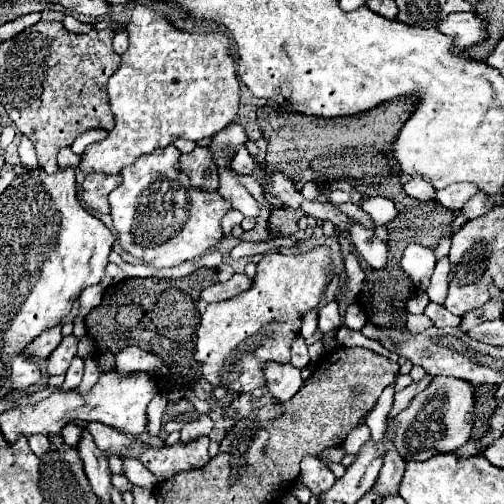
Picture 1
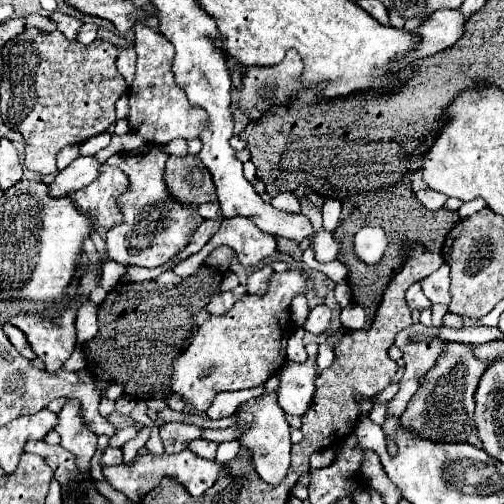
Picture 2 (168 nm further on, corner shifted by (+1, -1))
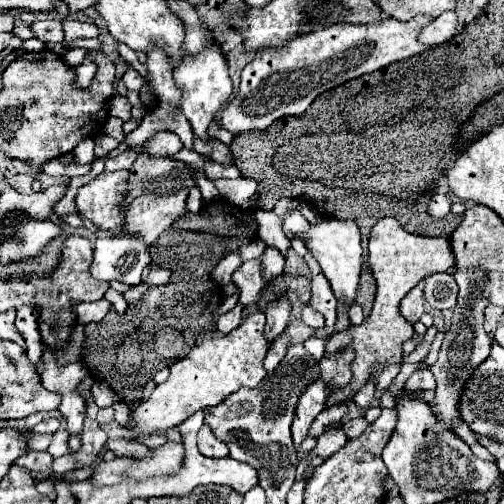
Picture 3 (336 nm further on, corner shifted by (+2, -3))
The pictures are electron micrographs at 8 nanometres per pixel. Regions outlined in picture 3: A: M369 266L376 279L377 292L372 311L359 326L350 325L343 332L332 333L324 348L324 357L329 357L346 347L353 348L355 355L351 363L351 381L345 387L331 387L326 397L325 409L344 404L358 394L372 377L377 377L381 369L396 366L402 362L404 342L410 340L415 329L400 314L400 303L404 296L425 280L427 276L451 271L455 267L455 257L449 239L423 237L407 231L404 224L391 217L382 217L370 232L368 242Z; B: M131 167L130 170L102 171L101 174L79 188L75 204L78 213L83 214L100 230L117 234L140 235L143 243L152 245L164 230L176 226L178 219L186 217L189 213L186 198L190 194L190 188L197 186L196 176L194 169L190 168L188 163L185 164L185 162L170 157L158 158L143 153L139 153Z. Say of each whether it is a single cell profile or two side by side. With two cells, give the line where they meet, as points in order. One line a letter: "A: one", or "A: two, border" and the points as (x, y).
A: one
B: two, border (129, 170), (127, 178), (128, 192), (122, 209), (125, 217), (125, 232)

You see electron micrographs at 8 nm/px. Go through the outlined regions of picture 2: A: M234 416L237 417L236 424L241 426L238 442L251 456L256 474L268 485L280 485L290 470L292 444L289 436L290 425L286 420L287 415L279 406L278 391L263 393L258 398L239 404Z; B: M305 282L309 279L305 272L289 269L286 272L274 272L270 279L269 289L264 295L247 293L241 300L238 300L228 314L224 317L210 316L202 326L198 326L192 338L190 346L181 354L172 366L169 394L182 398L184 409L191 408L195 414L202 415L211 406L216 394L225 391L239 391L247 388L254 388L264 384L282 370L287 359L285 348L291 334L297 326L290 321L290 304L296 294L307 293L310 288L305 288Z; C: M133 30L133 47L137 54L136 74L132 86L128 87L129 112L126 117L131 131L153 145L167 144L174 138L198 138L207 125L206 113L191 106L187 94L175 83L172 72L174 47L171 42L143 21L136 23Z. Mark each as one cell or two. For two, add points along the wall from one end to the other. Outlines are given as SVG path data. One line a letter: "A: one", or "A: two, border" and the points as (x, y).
A: one
B: one
C: one

